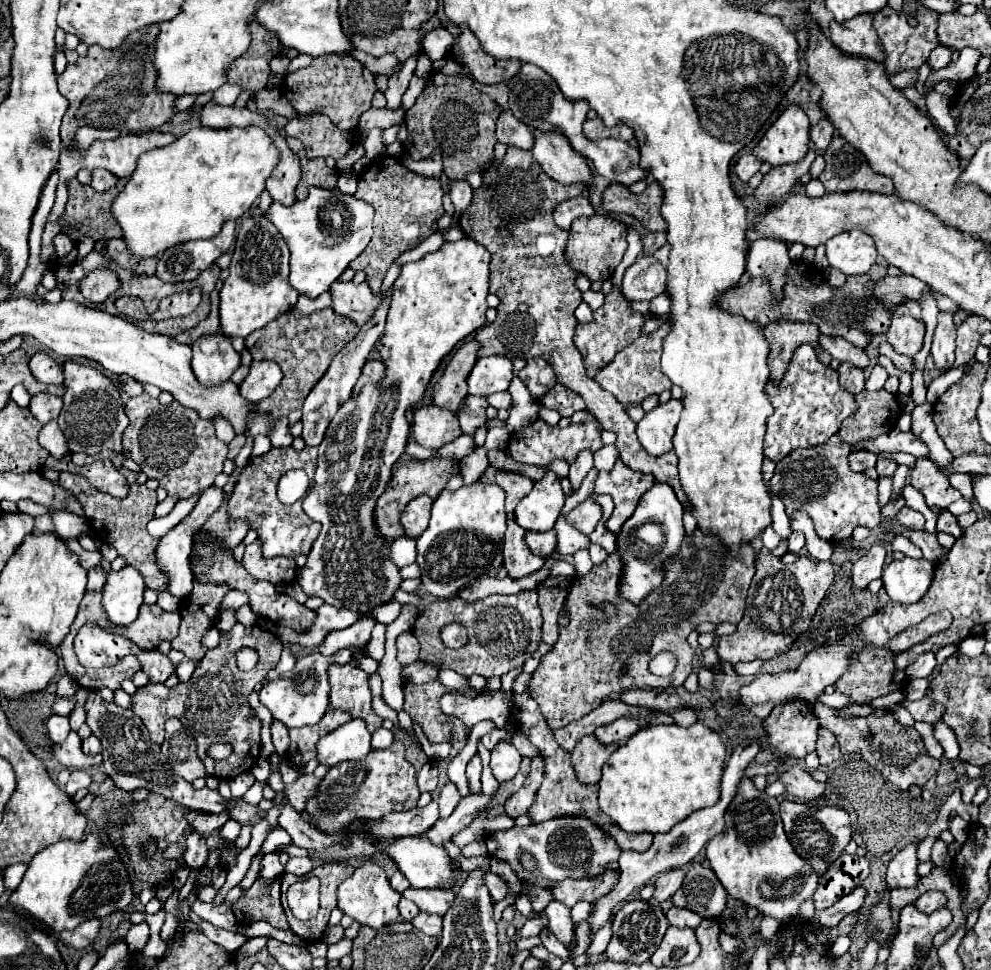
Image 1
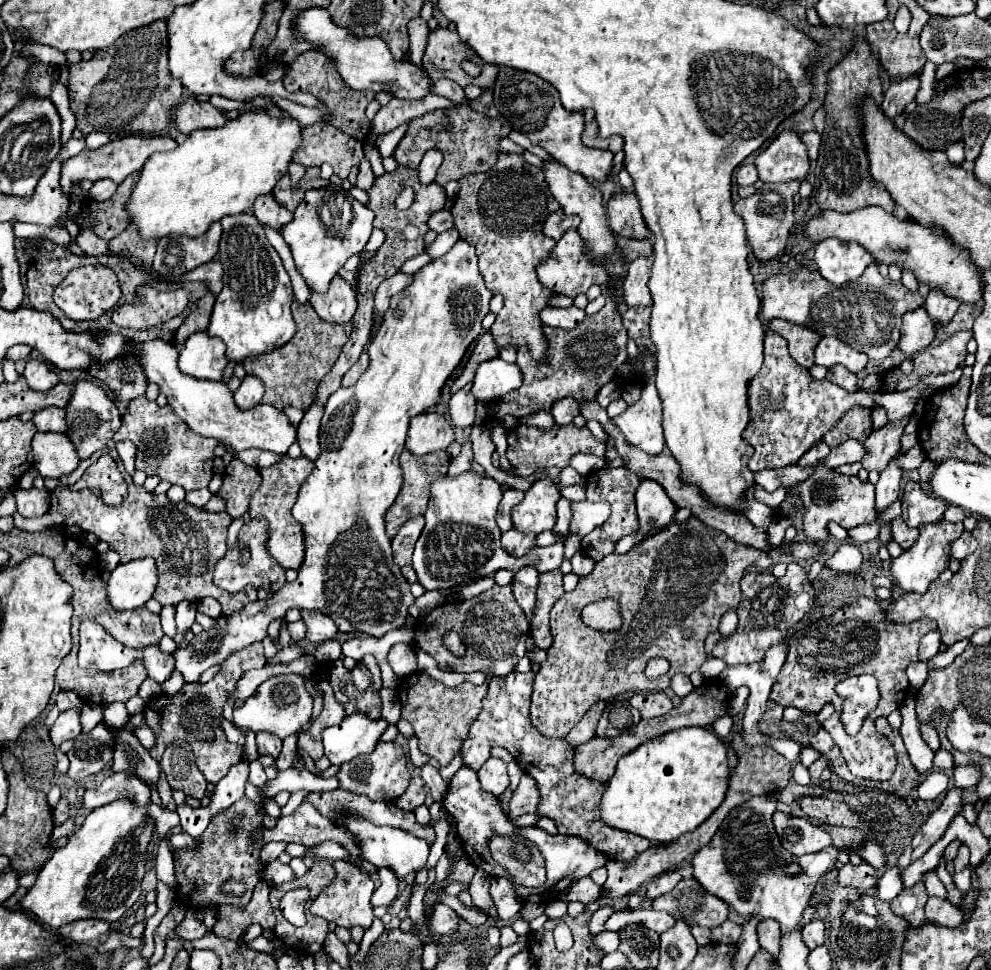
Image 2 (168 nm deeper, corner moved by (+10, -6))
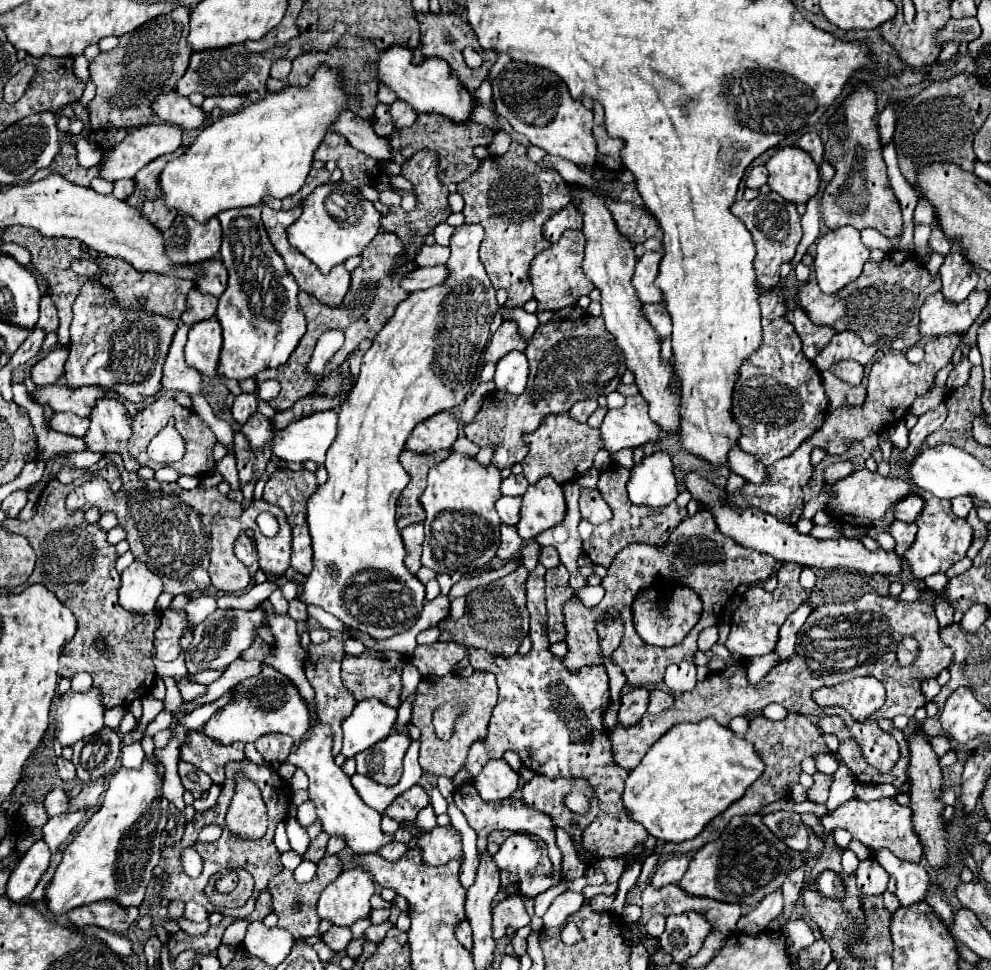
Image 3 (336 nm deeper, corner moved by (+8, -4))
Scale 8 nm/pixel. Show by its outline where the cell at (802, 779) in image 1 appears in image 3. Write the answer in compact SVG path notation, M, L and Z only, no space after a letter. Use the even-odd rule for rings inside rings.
M879 798L879 800L871 800L871 802L849 800L849 802L841 804L833 814L821 816L821 824L827 828L827 832L833 832L835 828L845 828L853 838L861 840L871 850L887 848L901 860L915 862L915 864L921 862L923 848L919 844L917 834L911 828L911 812L907 806L897 804L895 798Z

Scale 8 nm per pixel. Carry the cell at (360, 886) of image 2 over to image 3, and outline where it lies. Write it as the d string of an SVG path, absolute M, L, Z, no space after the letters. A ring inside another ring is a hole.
M363 868L343 870L339 878L323 890L317 902L317 914L337 926L351 926L369 914L369 898L373 892L375 882Z

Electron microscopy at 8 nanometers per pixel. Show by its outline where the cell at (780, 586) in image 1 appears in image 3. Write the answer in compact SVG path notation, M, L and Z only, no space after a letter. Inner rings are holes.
M783 562L783 566L777 572L777 588L773 594L765 592L761 586L751 586L741 600L741 606L733 612L731 616L731 634L725 642L729 652L739 652L747 658L753 656L763 656L769 654L775 644L777 644L777 636L779 636L779 628L783 626L783 622L787 620L787 616L797 610L797 606L801 602L805 602L805 598L809 598L809 594L801 588L799 584L799 574L801 574L803 566L795 564L795 562Z

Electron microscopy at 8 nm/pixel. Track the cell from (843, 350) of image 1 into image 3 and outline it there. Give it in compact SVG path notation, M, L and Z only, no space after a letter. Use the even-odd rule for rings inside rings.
M839 332L833 336L833 340L829 342L829 346L825 346L825 350L821 350L817 354L817 358L813 360L813 364L823 372L829 370L835 362L841 360L857 360L859 364L867 364L871 362L871 358L877 354L877 346L875 344L865 344L855 332Z

